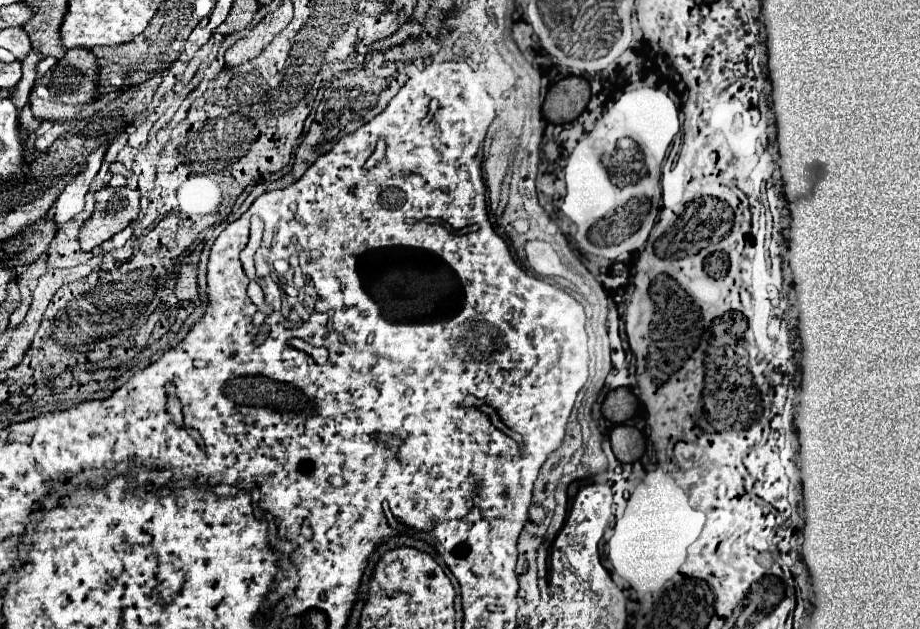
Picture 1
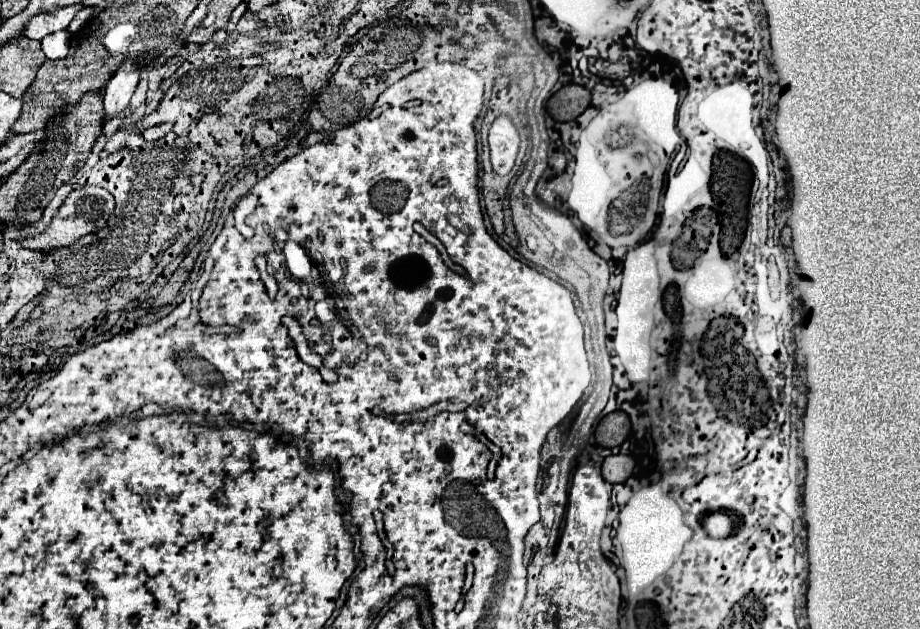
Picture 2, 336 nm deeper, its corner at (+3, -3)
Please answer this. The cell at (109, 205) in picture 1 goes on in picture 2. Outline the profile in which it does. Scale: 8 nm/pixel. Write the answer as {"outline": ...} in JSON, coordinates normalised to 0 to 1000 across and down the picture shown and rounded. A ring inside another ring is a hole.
{"outline":[[[107,296],[83,299],[67,321],[67,328],[63,331],[63,337],[57,347],[57,356],[46,372],[22,382],[22,388],[28,391],[30,397],[41,397],[41,401],[52,401],[52,397],[59,397],[65,391],[74,391],[74,388],[83,385],[87,375],[109,366],[122,337],[124,337],[124,312],[117,302],[107,299]]]}

